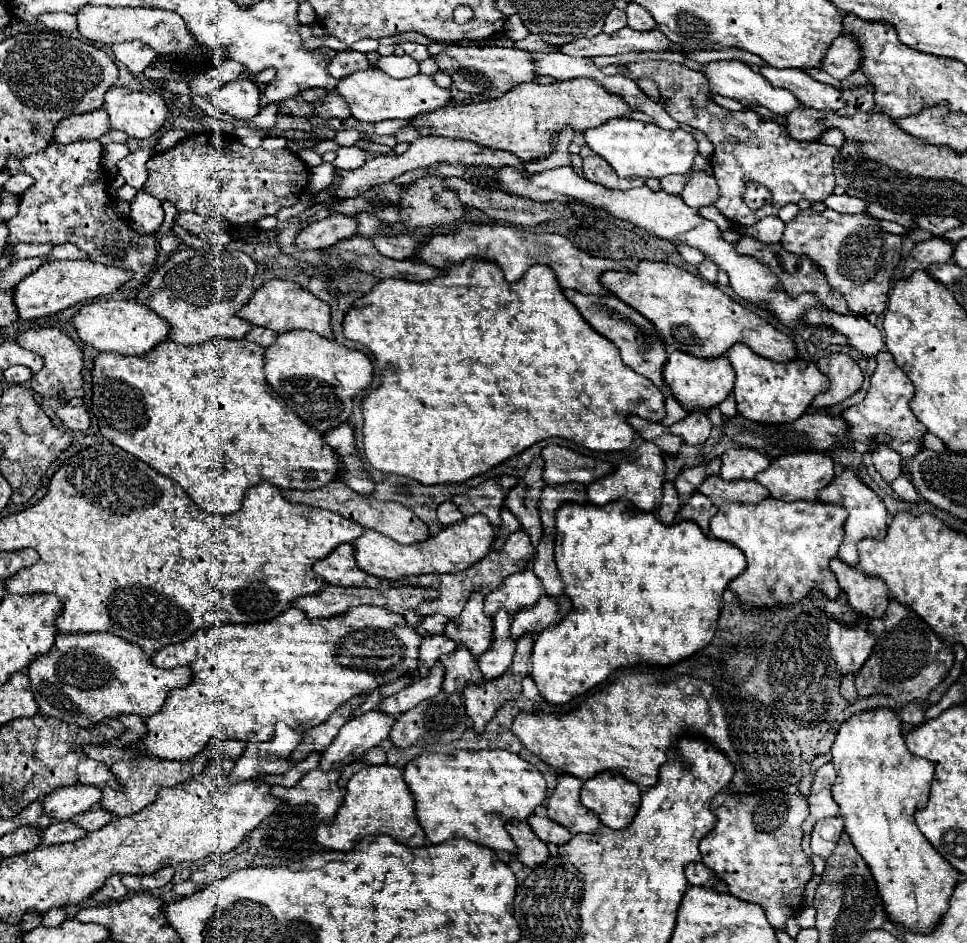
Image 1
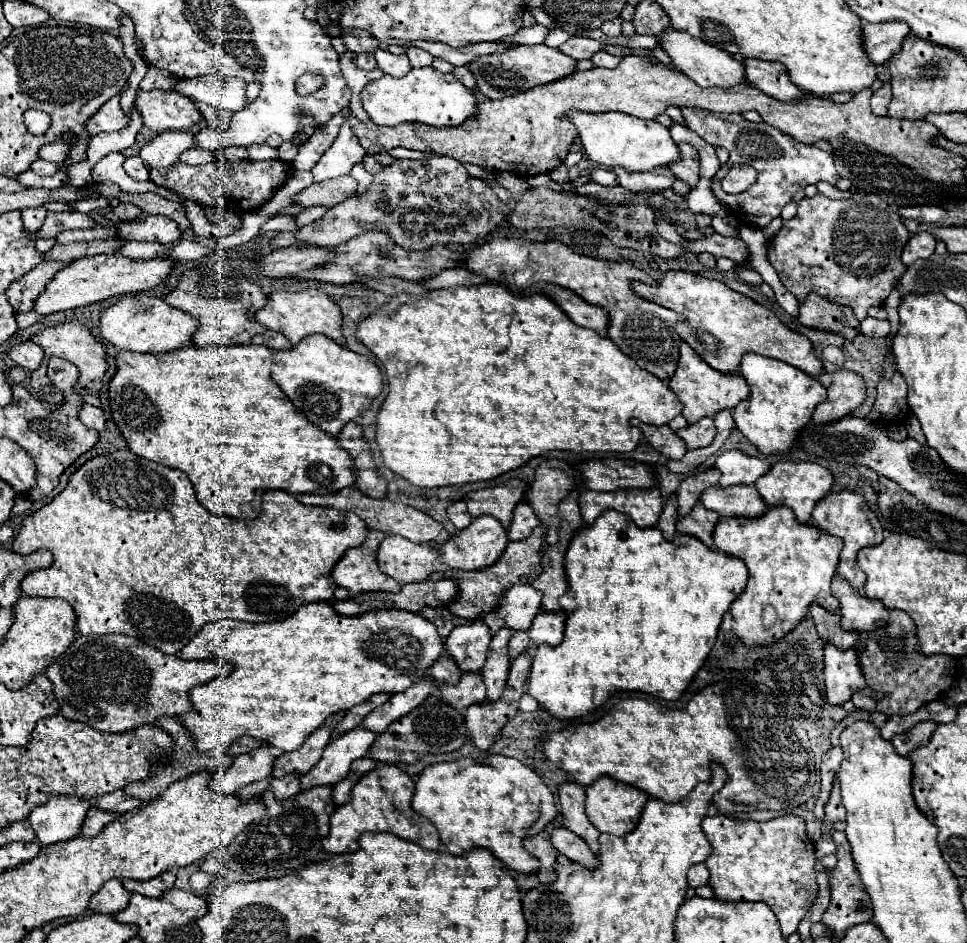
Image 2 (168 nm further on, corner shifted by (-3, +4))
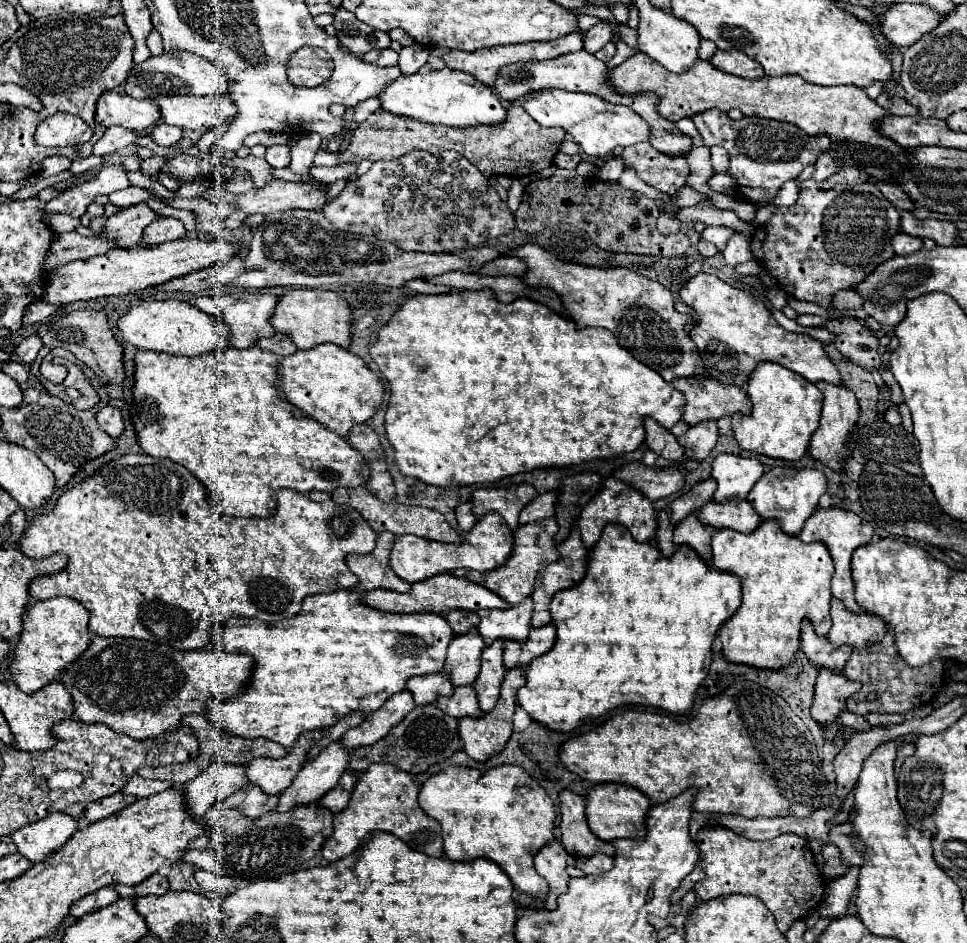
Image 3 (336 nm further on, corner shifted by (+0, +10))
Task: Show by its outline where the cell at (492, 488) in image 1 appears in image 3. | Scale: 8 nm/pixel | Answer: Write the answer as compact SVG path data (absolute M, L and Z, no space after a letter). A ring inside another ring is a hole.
M517 484L507 488L479 488L473 492L473 514L481 518L485 512L499 512L511 530L519 528L519 512L525 502L537 496L531 484Z

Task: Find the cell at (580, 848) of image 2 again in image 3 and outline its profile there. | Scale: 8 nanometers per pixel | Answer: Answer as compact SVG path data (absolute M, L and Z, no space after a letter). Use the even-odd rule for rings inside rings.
M593 854L585 860L581 858L573 858L573 862L577 864L577 868L581 868L585 874L601 874L601 872L607 872L613 868L613 858L607 856L607 854Z

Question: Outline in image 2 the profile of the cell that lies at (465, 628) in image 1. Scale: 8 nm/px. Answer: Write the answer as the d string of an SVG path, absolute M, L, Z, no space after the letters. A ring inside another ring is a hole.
M478 618L472 626L456 626L446 638L446 652L462 672L478 674L484 668L486 650L492 636L488 626Z

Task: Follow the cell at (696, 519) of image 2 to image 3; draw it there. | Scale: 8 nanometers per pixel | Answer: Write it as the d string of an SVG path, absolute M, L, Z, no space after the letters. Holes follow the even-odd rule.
M689 514L675 526L675 544L689 544L707 564L711 564L711 536L715 528L705 526L697 514Z

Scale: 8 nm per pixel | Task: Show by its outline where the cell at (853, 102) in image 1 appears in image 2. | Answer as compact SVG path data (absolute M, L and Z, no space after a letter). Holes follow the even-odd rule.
M884 84L880 90L874 92L872 96L872 112L878 114L878 116L886 116L888 114L888 104L892 100L892 90L890 90L890 84Z

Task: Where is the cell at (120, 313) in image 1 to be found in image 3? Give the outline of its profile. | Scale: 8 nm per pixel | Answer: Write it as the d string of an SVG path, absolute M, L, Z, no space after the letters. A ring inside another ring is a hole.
M143 300L121 314L117 320L117 330L125 342L139 350L169 352L189 358L225 348L225 338L229 336L229 330L225 330L221 322L213 322L213 316L199 312L195 306L181 300Z

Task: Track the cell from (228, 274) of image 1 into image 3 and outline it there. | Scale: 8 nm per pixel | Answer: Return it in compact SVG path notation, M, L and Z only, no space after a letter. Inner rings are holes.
M225 288L221 294L209 296L209 294L201 294L201 296L189 296L187 300L189 304L193 304L195 308L219 318L221 322L225 322L229 326L229 346L233 348L249 348L253 346L259 338L271 338L275 334L275 328L271 326L269 318L273 316L275 304L277 304L277 296L261 292L261 290L249 290L249 288Z

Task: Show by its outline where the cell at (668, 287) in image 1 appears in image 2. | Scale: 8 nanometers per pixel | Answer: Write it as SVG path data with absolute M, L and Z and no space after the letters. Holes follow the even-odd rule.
M666 272L658 286L636 282L632 284L632 288L642 298L648 298L650 302L656 302L664 308L682 314L686 322L676 326L678 336L684 338L706 360L706 364L710 364L722 374L738 372L740 360L746 352L782 360L814 378L822 374L824 366L818 360L814 346L806 336L792 332L766 306L730 290L718 280L708 280L690 272Z

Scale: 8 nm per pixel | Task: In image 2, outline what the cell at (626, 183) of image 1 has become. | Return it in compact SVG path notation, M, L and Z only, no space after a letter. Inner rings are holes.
M614 168L620 184L630 192L662 192L670 190L676 178L670 168L654 168L652 172L628 172L624 168Z

